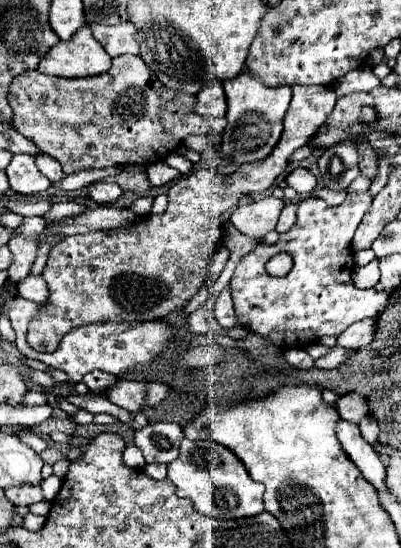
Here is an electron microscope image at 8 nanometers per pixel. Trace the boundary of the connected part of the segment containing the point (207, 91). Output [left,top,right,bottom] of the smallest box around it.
[194,80,226,118]

